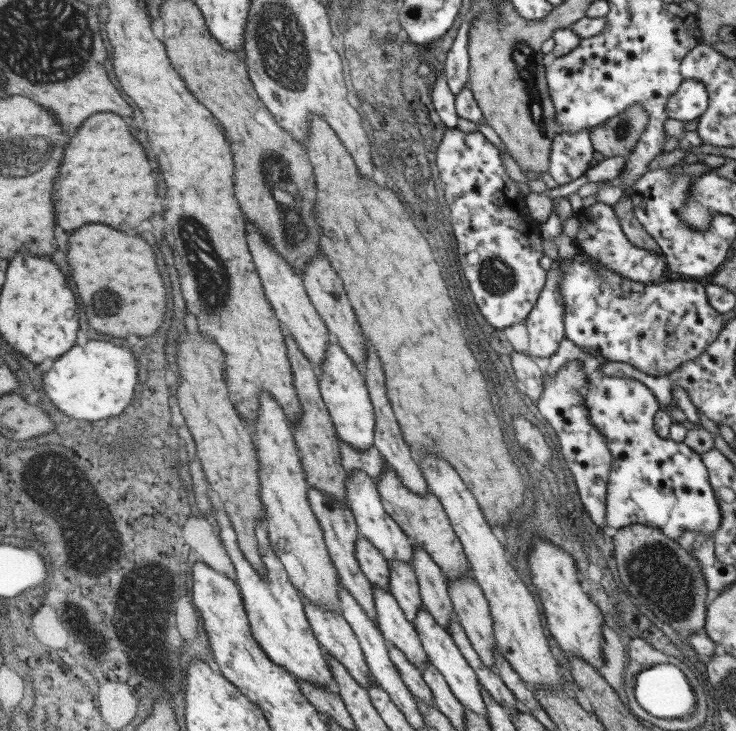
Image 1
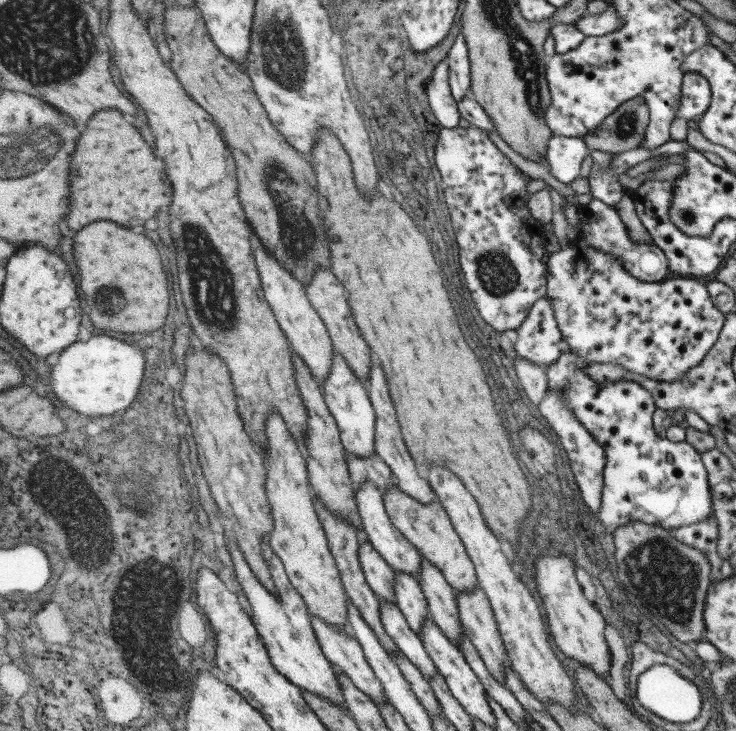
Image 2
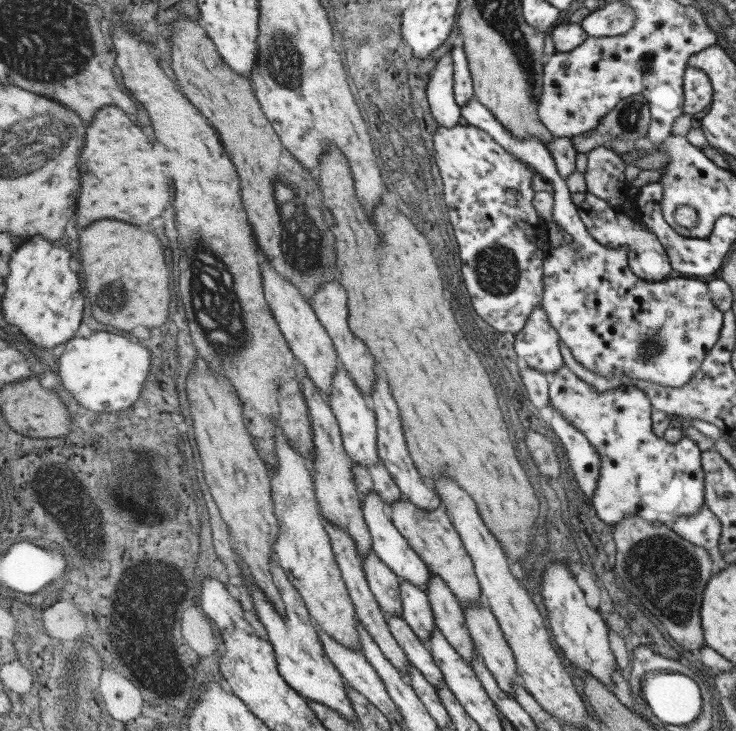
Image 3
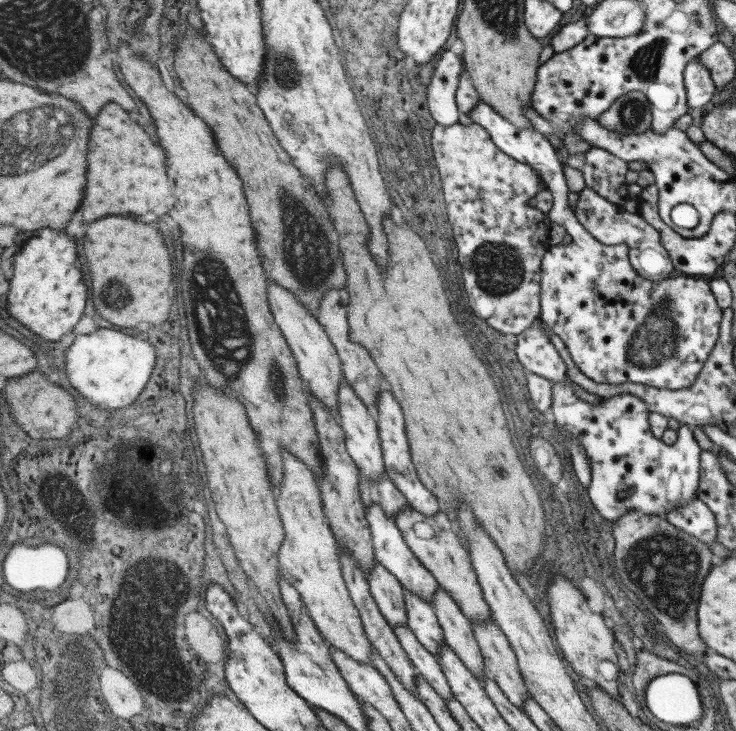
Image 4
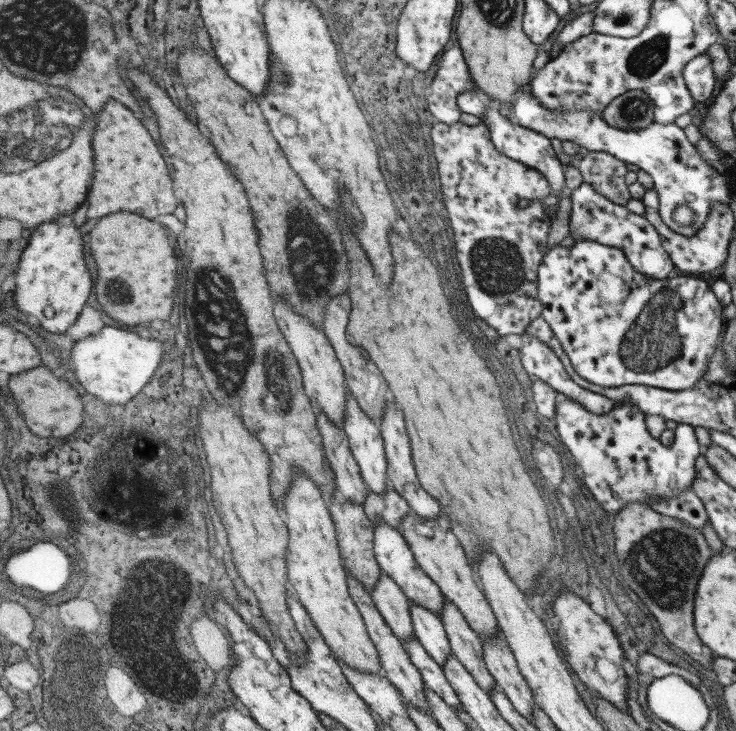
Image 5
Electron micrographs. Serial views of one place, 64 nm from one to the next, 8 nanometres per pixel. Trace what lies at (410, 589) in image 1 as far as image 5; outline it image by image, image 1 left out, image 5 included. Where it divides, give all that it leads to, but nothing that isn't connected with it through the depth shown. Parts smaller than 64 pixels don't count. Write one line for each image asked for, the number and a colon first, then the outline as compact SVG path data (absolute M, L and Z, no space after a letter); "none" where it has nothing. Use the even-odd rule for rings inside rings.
2: M395 572L393 590L395 590L395 606L399 606L409 628L421 636L421 624L429 620L429 610L425 596L419 588L419 580L415 580L409 574Z
3: M407 580L399 582L399 600L401 600L401 618L409 624L413 634L427 644L431 638L431 632L435 628L433 612L427 600L427 594Z
4: M403 590L403 598L405 598L405 614L407 614L405 626L415 634L421 646L431 654L435 654L437 658L439 648L445 644L445 638L433 606L409 590Z
5: M411 604L409 614L411 614L411 626L413 626L415 638L425 648L425 652L443 668L447 656L451 656L451 648L449 648L447 634L443 630L443 622L439 620L437 614L433 614L431 610L419 604Z

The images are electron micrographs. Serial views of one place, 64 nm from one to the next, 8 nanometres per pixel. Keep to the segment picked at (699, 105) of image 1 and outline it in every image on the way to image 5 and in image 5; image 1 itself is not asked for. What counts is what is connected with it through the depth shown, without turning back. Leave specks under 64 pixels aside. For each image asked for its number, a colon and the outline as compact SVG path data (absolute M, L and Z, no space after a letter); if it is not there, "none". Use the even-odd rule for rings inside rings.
2: M685 72L681 82L681 96L675 116L691 120L693 116L703 116L711 104L711 90L707 80L697 72Z
3: M687 66L683 74L683 114L703 114L713 100L713 88L703 70Z
4: M691 60L685 66L683 88L687 94L687 106L689 108L701 108L703 104L711 102L711 98L715 94L715 86L713 86L709 70L703 64L699 64L697 60Z
5: M707 52L695 56L691 62L687 62L687 66L683 68L683 80L685 80L685 88L691 96L691 100L695 104L699 102L707 102L713 94L713 86L715 86L715 74L711 68L711 58L707 56Z

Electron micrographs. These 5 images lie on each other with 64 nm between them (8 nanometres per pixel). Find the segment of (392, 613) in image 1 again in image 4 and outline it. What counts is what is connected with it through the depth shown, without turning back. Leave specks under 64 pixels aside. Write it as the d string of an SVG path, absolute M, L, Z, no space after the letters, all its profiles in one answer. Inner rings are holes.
M395 626L393 628L399 644L401 644L401 650L405 650L407 658L411 660L415 672L419 676L425 678L425 682L443 698L443 700L451 700L453 698L453 692L447 684L447 678L445 674L441 672L439 668L439 662L435 658L435 654L431 654L429 650L425 650L421 646L421 642L415 638L415 634L407 628L407 626Z

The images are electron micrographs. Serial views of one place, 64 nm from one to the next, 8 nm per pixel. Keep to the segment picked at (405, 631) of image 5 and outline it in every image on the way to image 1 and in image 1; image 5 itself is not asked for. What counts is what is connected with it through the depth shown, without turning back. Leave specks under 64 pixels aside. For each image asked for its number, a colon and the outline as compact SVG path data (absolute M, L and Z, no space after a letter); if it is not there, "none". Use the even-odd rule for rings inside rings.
1: M361 536L361 540L357 542L357 558L361 562L361 570L367 576L367 580L373 586L391 592L391 562L369 538Z
2: M367 540L361 542L361 552L359 554L361 554L363 572L365 572L365 578L367 578L369 586L379 594L381 602L393 602L395 604L395 590L393 590L395 572L391 568L391 564Z
3: M375 548L363 556L367 582L377 596L381 608L387 616L401 616L401 600L399 600L399 578L391 572L391 568L379 558Z
4: M377 562L373 566L371 576L369 576L369 586L371 586L371 592L373 592L381 612L389 620L389 624L393 628L395 626L405 626L407 624L407 614L405 614L403 588L395 580L395 576L381 562Z

